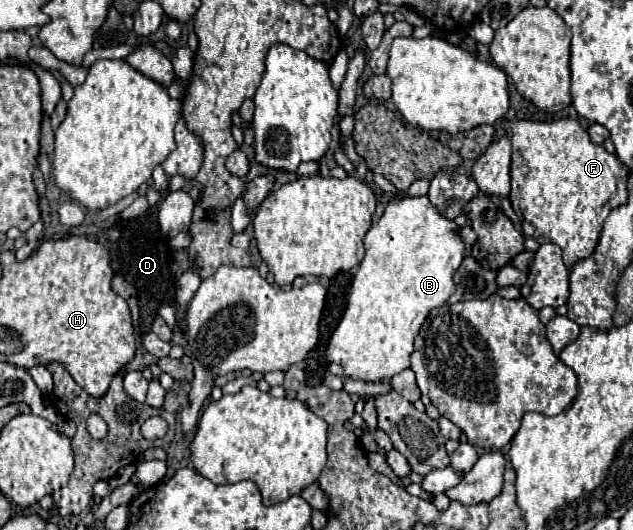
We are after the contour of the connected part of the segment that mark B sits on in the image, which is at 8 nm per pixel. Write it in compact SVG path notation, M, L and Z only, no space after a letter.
M402 193L400 199L392 199L382 217L370 227L364 237L366 255L348 291L346 313L328 341L328 361L340 363L348 377L362 381L388 379L410 367L408 359L412 355L412 345L422 323L434 307L446 305L448 297L454 293L454 273L464 259L466 247L460 229L462 227L458 227L452 219L446 219L440 209L436 209L428 201L426 195L410 197Z

